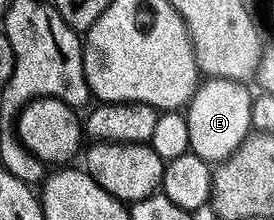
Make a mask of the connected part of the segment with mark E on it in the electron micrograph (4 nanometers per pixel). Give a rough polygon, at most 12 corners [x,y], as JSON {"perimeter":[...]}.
{"perimeter":[[207,78],[186,105],[190,151],[229,158],[251,127],[248,85]]}

